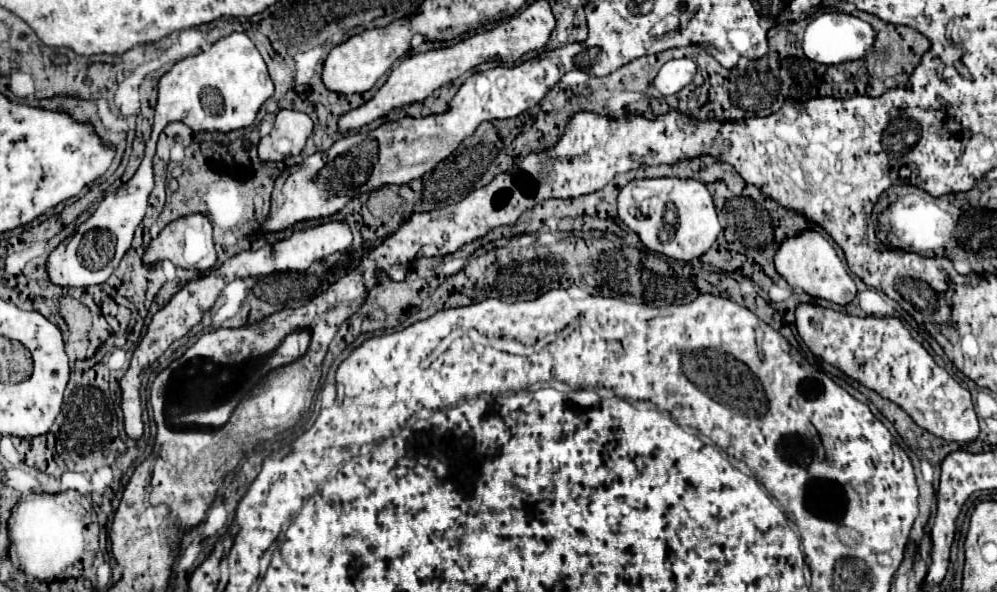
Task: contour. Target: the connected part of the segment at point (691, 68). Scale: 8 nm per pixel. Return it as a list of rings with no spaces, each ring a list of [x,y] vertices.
[[[691,58],[669,60],[661,66],[661,70],[653,78],[651,86],[657,90],[659,96],[667,98],[667,96],[677,94],[681,88],[689,86],[693,82],[695,72],[697,72],[697,64]]]

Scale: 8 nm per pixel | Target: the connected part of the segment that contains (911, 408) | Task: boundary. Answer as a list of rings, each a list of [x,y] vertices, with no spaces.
[[[799,304],[795,316],[799,336],[817,358],[903,408],[917,426],[933,436],[947,442],[977,440],[979,422],[971,394],[935,364],[929,352],[911,338],[897,318],[849,316],[813,304]]]

